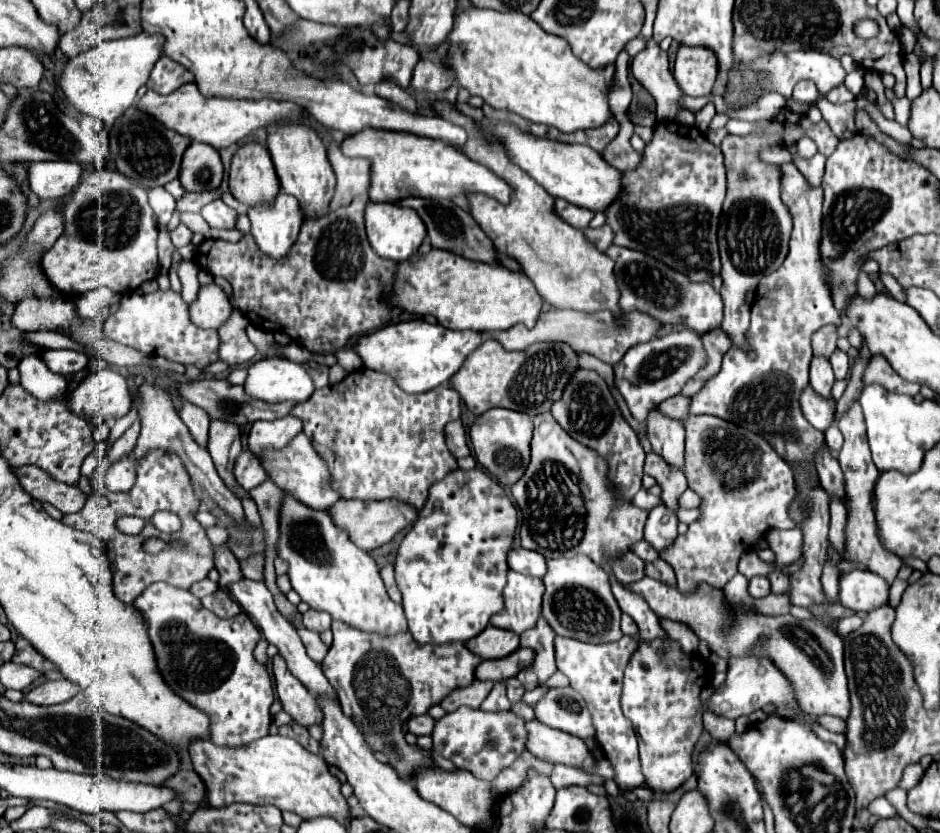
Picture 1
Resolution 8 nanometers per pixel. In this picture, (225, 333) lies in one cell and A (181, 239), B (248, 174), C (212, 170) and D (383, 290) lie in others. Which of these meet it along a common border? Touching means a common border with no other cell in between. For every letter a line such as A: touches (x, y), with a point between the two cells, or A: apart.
A: apart
B: apart
C: apart
D: touches (243, 315)

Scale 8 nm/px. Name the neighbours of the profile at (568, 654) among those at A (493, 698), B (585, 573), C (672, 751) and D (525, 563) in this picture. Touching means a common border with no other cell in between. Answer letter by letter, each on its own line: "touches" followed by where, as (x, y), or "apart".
A: apart
B: touches (588, 641)
C: touches (628, 719)
D: apart

